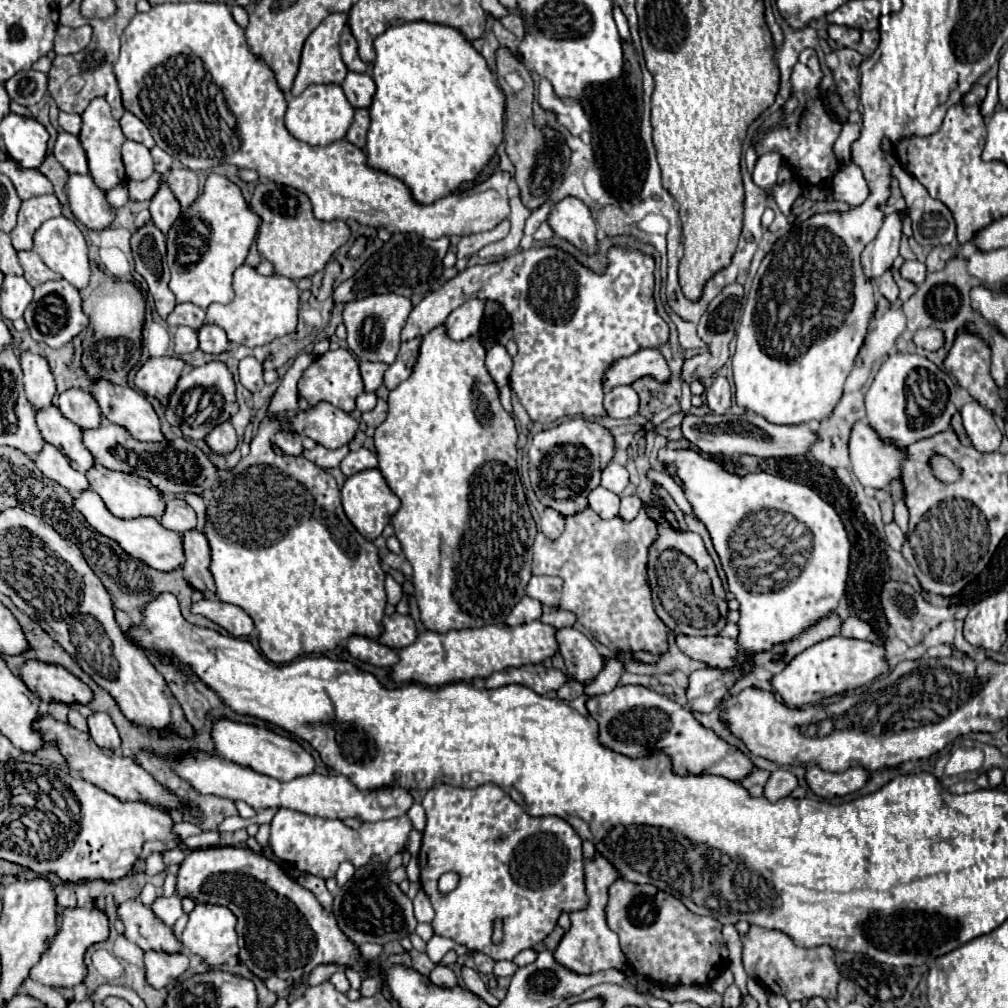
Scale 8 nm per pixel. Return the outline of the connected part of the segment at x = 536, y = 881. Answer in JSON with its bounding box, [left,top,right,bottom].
[418,783,588,961]

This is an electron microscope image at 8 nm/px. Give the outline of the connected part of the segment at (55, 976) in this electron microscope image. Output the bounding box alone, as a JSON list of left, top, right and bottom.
[30,907,108,987]

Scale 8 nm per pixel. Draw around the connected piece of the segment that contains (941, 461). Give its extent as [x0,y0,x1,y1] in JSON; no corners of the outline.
[932,455,960,481]

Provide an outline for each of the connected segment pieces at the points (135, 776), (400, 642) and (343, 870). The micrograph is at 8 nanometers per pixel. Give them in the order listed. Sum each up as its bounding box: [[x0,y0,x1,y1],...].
[[32,715,186,809],[380,615,416,649],[336,861,354,887]]

